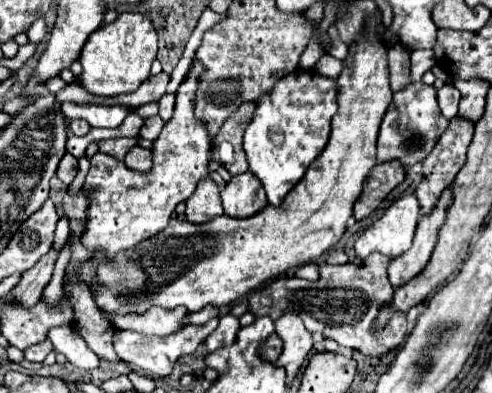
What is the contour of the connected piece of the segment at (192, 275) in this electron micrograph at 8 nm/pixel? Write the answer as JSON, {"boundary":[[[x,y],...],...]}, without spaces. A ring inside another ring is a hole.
{"boundary":[[[373,16],[369,20],[371,24],[369,36],[359,38],[359,44],[351,44],[349,56],[345,58],[345,68],[337,78],[341,86],[339,110],[331,124],[331,138],[323,154],[315,158],[315,162],[307,168],[305,176],[283,198],[283,202],[279,206],[267,204],[263,210],[247,218],[229,218],[221,214],[219,218],[211,218],[211,222],[205,222],[205,224],[193,224],[187,220],[171,218],[169,226],[161,234],[141,242],[133,250],[117,254],[113,262],[99,266],[97,270],[99,288],[93,294],[99,308],[107,312],[119,312],[119,314],[129,314],[129,312],[141,314],[151,306],[163,306],[163,308],[185,306],[189,312],[197,312],[205,304],[213,304],[213,306],[231,304],[235,300],[245,298],[249,292],[257,290],[267,280],[273,280],[295,266],[317,260],[321,254],[329,252],[339,242],[339,238],[345,232],[347,220],[353,216],[353,204],[357,202],[363,190],[363,182],[367,182],[371,170],[377,166],[375,162],[377,132],[379,132],[381,118],[393,98],[393,92],[389,88],[387,50],[375,36],[375,24],[379,20],[381,18]]]}

